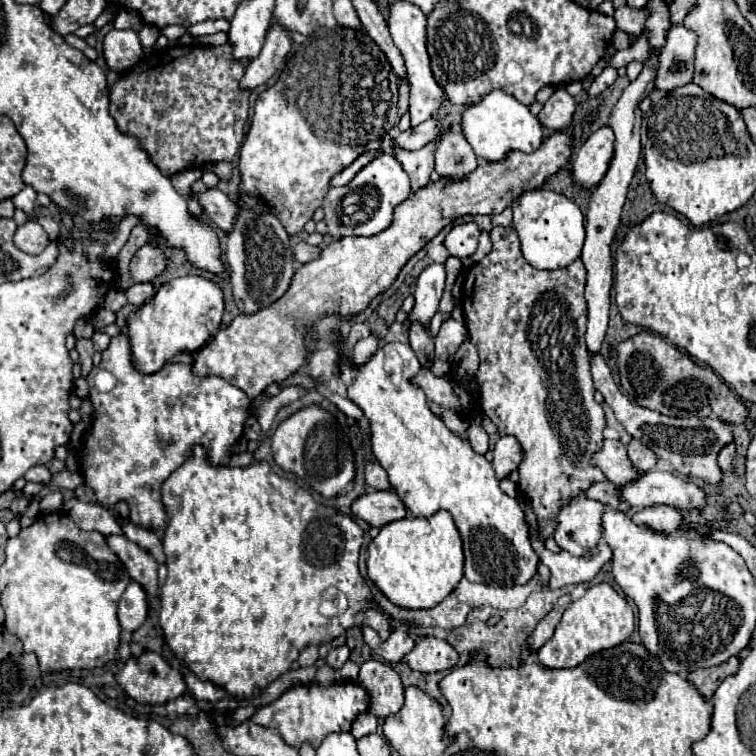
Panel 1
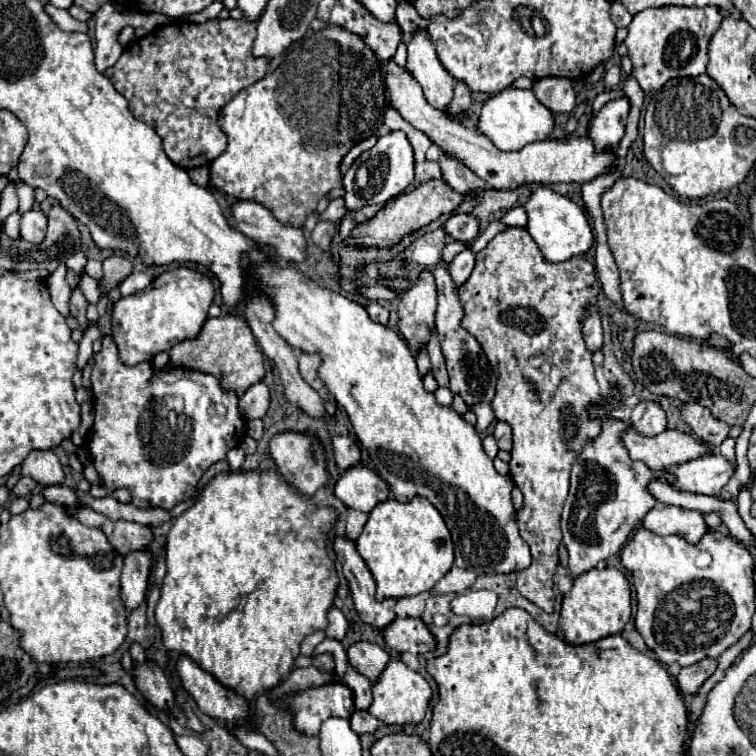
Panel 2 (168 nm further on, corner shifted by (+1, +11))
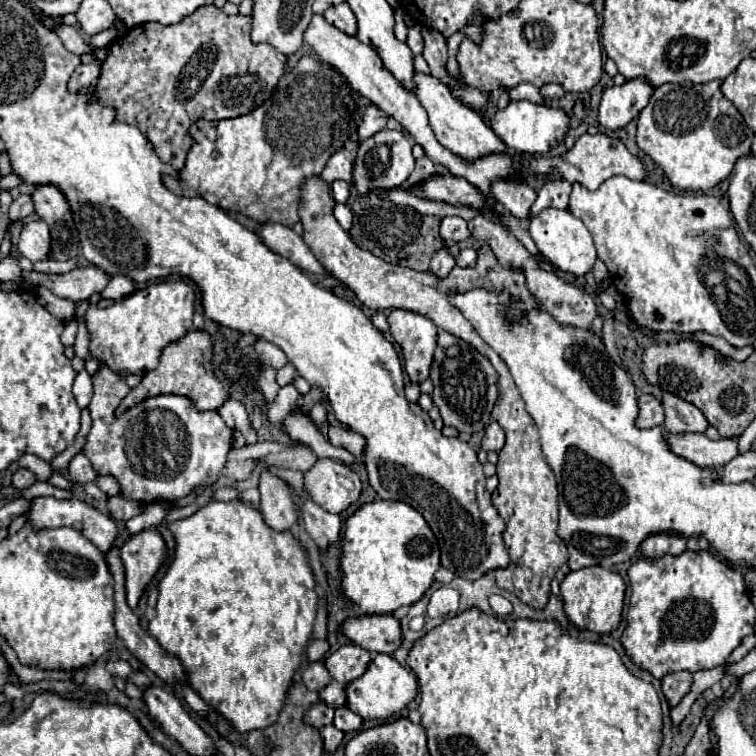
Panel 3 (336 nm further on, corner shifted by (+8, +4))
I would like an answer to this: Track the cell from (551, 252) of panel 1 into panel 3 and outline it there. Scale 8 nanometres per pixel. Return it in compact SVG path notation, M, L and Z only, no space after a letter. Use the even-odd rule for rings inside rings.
M548 207L540 215L532 217L530 235L532 235L538 251L544 255L544 259L550 261L556 269L562 269L566 273L586 275L592 269L594 261L596 261L596 247L594 247L590 231L568 209Z

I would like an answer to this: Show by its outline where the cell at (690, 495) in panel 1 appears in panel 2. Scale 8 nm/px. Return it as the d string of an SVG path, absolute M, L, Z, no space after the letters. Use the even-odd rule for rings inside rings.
M707 454L703 458L669 468L669 472L677 478L673 488L715 496L733 476L733 464L721 454Z

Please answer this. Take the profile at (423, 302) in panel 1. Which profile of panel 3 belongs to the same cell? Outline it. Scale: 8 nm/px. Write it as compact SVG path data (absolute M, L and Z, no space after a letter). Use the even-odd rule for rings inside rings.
M392 309L388 321L394 341L402 347L404 369L410 381L422 383L430 375L432 355L436 349L434 321L406 309Z

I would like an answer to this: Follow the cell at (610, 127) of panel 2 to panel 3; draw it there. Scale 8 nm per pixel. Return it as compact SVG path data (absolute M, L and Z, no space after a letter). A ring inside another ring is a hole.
M644 79L626 81L620 87L614 85L606 89L598 113L600 127L610 131L626 127L648 105L652 91L654 89Z

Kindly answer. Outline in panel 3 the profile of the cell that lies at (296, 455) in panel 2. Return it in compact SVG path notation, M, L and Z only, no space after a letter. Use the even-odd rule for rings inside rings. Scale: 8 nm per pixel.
M270 469L260 475L260 511L266 519L266 525L276 531L286 531L298 519L298 511L292 497L292 487L276 477Z

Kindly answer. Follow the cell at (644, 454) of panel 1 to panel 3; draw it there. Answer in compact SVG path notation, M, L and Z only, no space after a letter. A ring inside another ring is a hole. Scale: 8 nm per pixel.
M640 395L638 397L638 419L636 419L636 427L640 429L650 429L650 427L658 427L664 423L664 409L662 403L658 399L654 399L652 395Z

